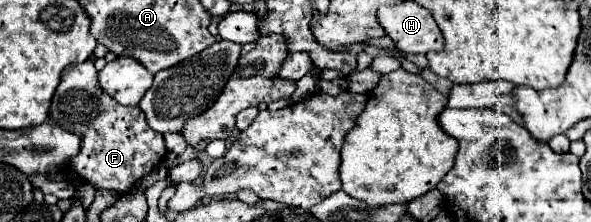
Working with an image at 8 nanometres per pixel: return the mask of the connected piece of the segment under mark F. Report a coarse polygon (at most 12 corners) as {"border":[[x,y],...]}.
{"border":[[63,69],[49,117],[81,137],[65,171],[127,193],[167,153],[139,107]]}

